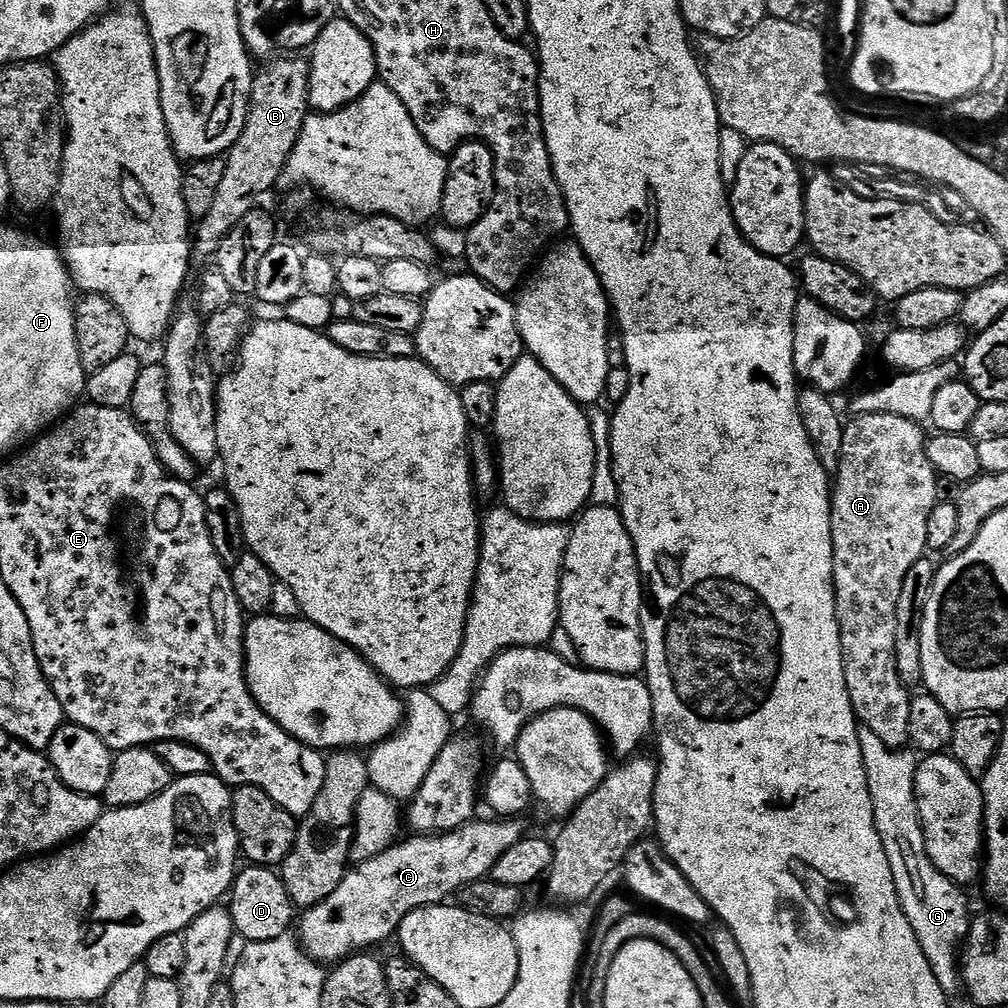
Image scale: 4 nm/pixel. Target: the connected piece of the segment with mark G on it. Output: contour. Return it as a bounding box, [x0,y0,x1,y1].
[860,730,973,994]

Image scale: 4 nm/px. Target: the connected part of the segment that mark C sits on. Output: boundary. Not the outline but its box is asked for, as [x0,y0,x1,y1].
[298,818,522,962]

